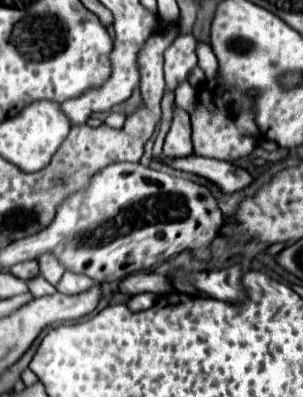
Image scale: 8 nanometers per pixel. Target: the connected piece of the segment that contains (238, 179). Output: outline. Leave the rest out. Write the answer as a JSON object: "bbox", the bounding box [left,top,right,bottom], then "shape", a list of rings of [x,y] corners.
{"bbox":[165,156,253,194],"shape":[[[187,156],[187,158],[175,158],[175,160],[165,160],[165,164],[169,164],[171,168],[189,172],[189,174],[197,174],[209,182],[213,182],[215,186],[219,186],[221,192],[225,194],[233,194],[239,192],[243,188],[247,188],[249,184],[253,184],[253,176],[239,168],[233,162],[225,162],[225,160],[215,160],[215,158],[203,158],[203,156]]]}

